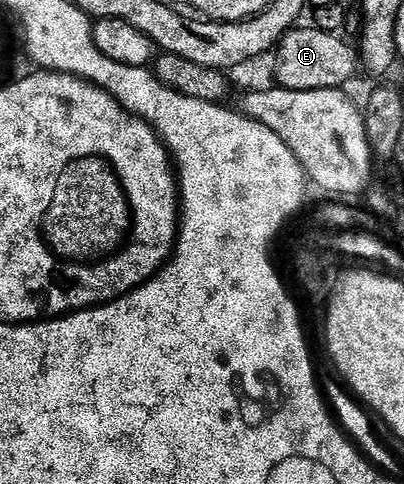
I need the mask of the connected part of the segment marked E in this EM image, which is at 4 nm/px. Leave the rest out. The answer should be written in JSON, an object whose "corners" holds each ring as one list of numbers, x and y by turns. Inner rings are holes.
{"corners":[[314,26,294,27,285,33,281,43,275,49,277,56,277,80,282,88,291,90,327,90,328,88,346,87,345,83,352,78,359,68,359,52,341,36,324,32]]}

